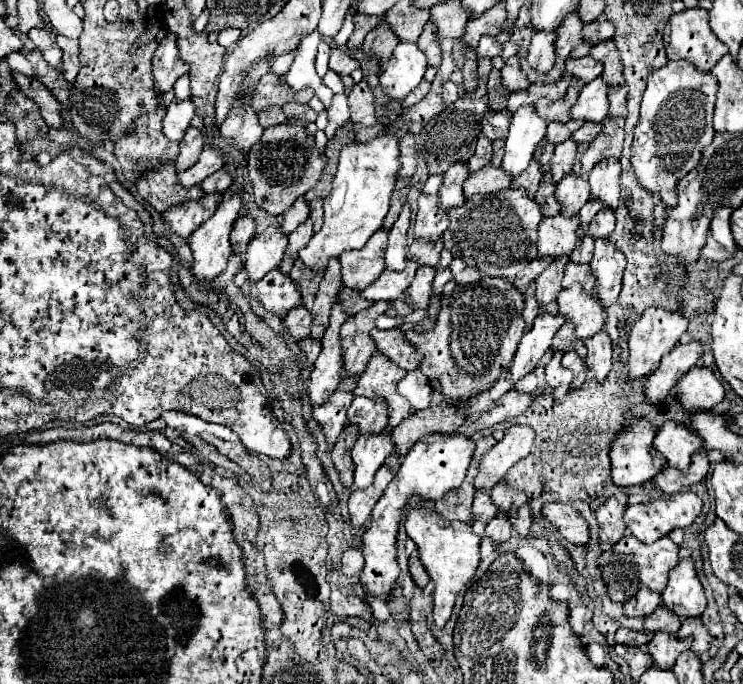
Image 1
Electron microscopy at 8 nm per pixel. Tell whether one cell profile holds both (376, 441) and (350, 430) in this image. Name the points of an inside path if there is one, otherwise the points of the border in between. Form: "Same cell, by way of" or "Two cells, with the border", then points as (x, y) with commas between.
Two cells, with the border (353, 488), (354, 464), (351, 458), (351, 450), (353, 450), (353, 446), (355, 446), (355, 442), (357, 441), (358, 435), (360, 433)

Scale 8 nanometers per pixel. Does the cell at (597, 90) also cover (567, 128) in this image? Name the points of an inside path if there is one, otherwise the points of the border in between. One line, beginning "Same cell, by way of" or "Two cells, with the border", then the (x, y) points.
Two cells, with the border (570, 119), (581, 119), (582, 121), (584, 121)

